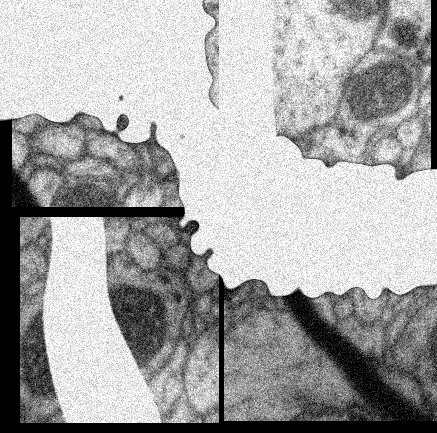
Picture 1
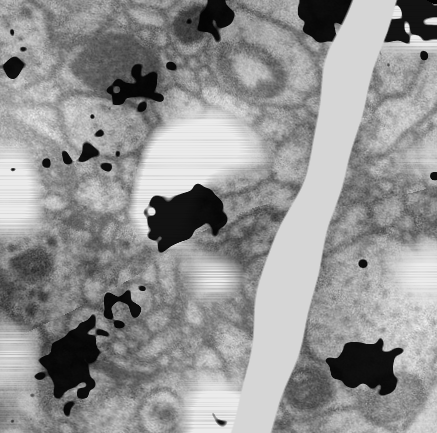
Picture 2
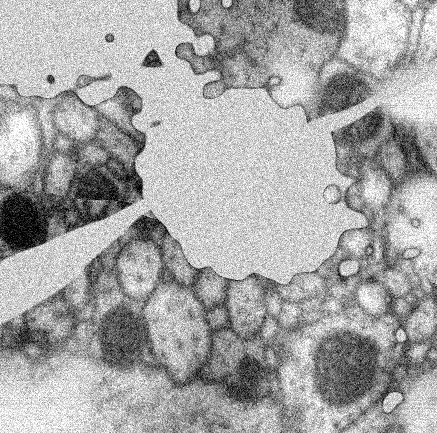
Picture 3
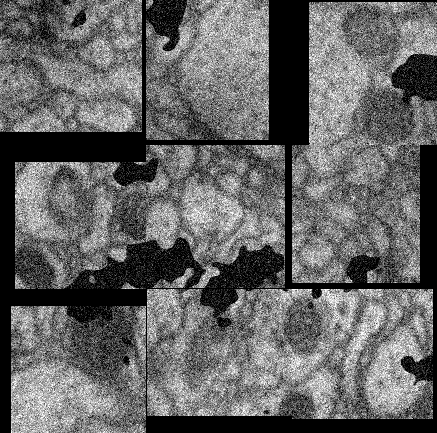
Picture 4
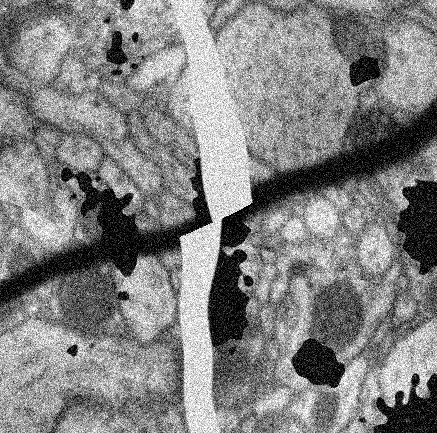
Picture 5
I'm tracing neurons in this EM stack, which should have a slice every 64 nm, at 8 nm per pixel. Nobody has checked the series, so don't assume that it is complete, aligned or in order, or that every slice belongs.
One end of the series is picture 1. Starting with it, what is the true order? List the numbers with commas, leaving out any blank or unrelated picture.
1, 3, 5, 4, 2

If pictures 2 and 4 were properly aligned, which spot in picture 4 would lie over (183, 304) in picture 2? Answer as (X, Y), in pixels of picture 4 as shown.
(309, 207)

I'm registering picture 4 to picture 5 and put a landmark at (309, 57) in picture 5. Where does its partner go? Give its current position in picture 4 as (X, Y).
(320, 48)

